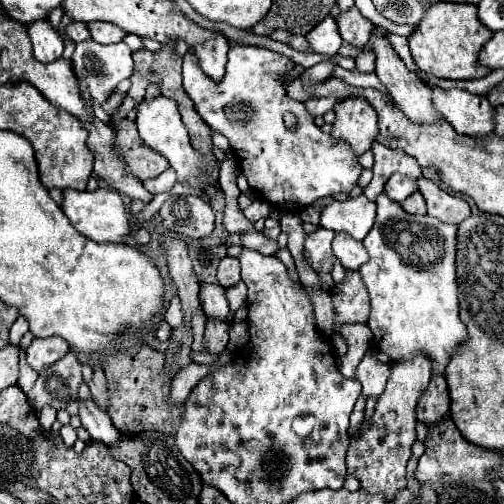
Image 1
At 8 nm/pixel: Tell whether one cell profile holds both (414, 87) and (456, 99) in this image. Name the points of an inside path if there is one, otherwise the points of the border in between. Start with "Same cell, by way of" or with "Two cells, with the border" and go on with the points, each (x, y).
Two cells, with the border (431, 87), (430, 89), (432, 92), (433, 106), (439, 111), (439, 114), (441, 114), (442, 119)

